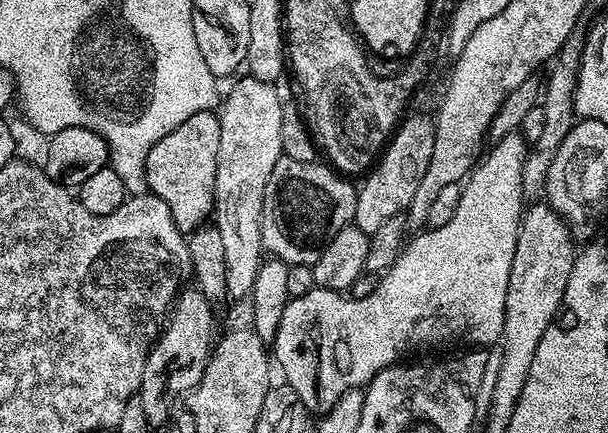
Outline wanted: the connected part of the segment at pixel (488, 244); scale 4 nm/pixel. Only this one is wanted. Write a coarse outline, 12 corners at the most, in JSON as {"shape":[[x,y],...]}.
{"shape":[[519,132],[369,298],[314,287],[273,360],[326,414],[406,352],[498,345]]}

